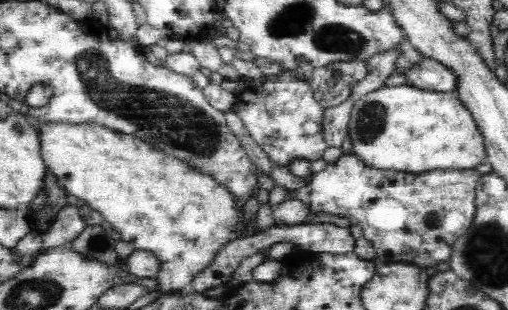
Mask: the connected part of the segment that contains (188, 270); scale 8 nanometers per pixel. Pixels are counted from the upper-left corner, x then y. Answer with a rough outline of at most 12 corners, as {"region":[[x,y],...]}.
{"region":[[45,119],[46,169],[189,287],[242,227],[227,190],[136,135]]}

